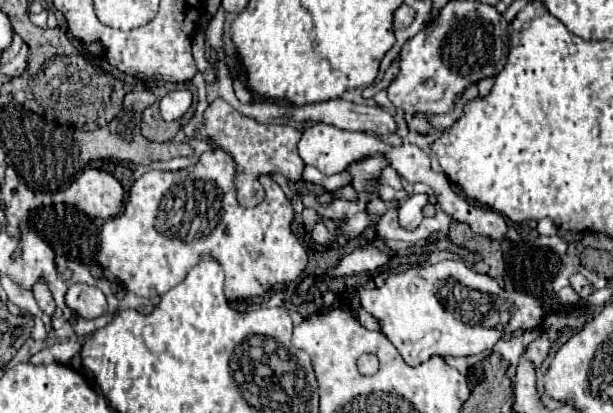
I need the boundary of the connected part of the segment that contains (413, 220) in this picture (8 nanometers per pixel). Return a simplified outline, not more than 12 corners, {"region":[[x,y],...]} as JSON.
{"region":[[413,194],[399,208],[399,222],[413,230],[423,220],[429,194]]}

